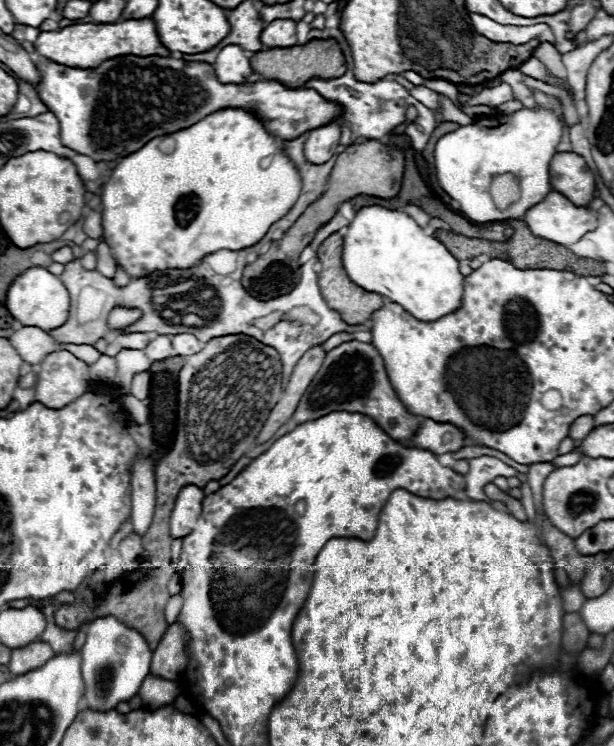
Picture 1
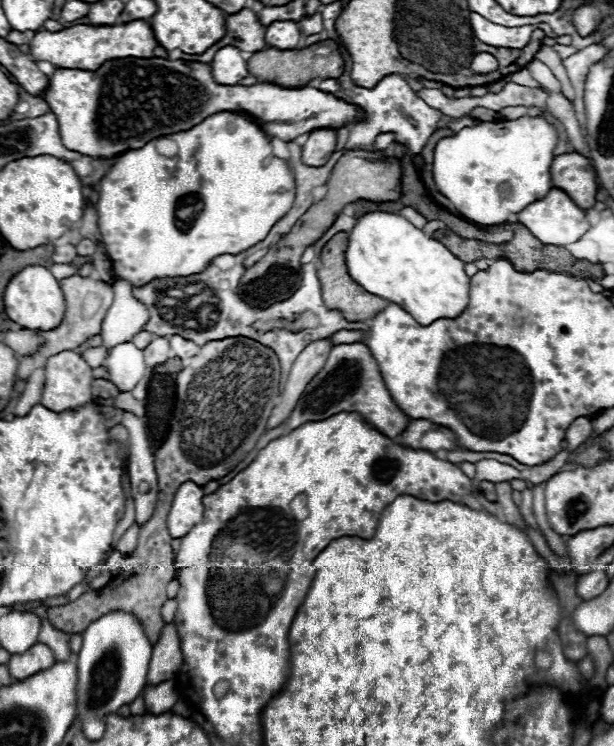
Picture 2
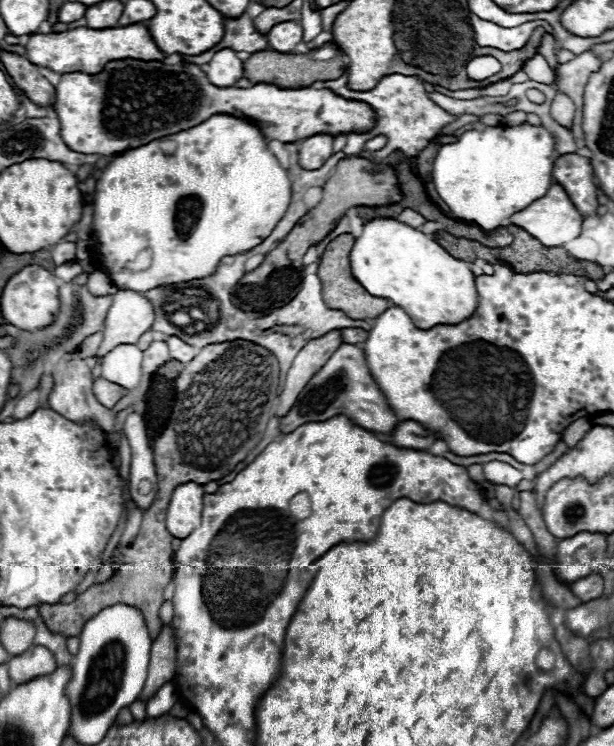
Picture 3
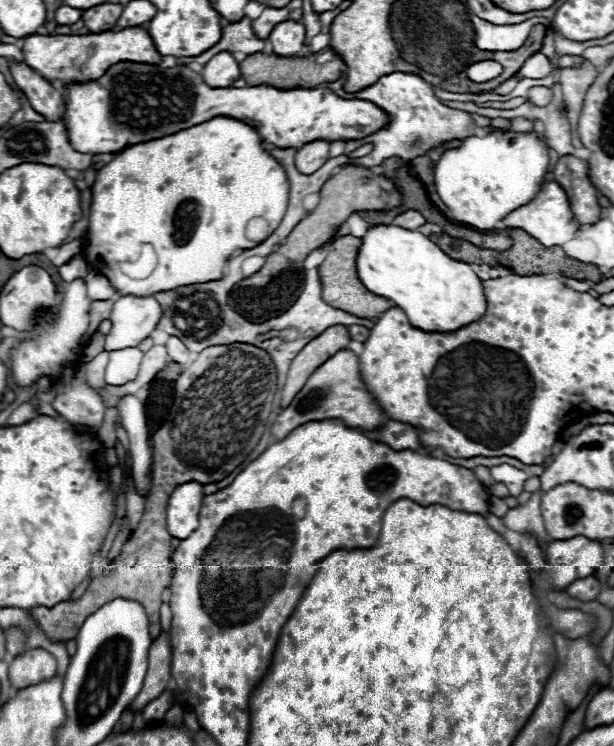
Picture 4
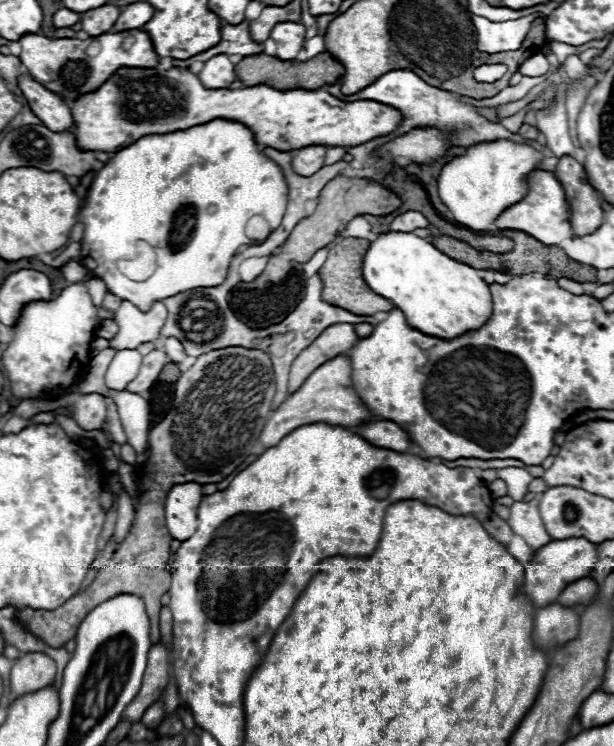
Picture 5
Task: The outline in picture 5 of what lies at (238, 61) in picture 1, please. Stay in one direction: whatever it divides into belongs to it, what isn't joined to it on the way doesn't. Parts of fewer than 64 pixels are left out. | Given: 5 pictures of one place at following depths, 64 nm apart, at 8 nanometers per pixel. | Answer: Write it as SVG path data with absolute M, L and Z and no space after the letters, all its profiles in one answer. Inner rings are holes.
M218 54L204 62L204 68L198 72L198 78L202 86L210 90L228 88L236 80L236 70L226 54Z

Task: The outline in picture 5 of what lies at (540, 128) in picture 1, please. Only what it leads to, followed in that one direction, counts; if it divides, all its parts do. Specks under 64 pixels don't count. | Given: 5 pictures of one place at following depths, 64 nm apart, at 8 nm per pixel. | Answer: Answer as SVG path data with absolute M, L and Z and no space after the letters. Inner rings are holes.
M498 140L468 148L464 156L452 158L444 164L438 178L438 192L442 202L452 212L452 218L470 230L486 230L500 212L526 196L526 174L538 168L540 154L526 144Z

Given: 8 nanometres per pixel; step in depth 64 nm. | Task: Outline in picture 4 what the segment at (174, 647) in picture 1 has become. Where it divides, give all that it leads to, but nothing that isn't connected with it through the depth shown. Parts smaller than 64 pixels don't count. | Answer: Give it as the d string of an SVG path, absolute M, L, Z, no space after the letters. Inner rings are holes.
M160 634L152 646L150 646L150 666L146 672L146 682L138 694L138 698L134 698L134 702L130 704L132 712L140 712L144 710L144 706L152 700L156 700L168 686L170 680L170 662L172 662L172 650L170 650L170 642L168 642L168 634Z

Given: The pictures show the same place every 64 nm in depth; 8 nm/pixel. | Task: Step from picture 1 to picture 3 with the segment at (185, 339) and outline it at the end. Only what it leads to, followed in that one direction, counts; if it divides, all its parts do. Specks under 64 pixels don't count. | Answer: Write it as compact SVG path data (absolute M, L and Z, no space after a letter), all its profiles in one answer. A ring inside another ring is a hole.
M170 336L166 344L170 346L170 358L172 358L172 360L178 360L178 362L182 362L182 364L190 362L190 360L198 354L196 348L188 346L188 344L182 342L178 336Z

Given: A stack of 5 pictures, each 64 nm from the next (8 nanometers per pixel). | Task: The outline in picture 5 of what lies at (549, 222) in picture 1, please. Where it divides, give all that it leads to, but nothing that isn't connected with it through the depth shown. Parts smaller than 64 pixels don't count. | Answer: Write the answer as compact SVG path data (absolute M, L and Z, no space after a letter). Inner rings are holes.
M540 168L532 170L528 174L526 182L528 182L528 194L514 206L508 206L496 218L494 230L520 230L520 232L534 236L542 244L558 246L562 240L572 236L572 226L568 220L568 202L566 202L562 184L556 180L556 176L552 172L546 172Z

